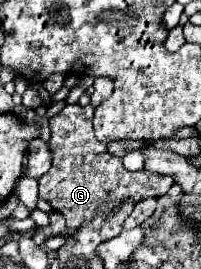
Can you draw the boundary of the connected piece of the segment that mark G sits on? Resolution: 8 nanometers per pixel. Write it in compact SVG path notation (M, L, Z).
M66 104L66 108L52 116L50 122L50 140L48 140L48 148L52 152L52 166L50 170L38 180L40 184L40 198L44 198L56 212L60 212L66 218L66 228L68 232L74 232L82 222L90 220L90 216L94 216L94 212L110 212L110 208L114 208L114 204L118 204L118 200L124 198L132 198L134 202L146 198L146 196L164 196L170 186L174 184L174 180L170 180L170 176L162 176L156 172L128 172L122 164L122 158L110 154L106 150L106 146L102 142L96 140L94 136L94 128L92 128L92 116L94 116L94 108L86 106L82 108L80 104Z

